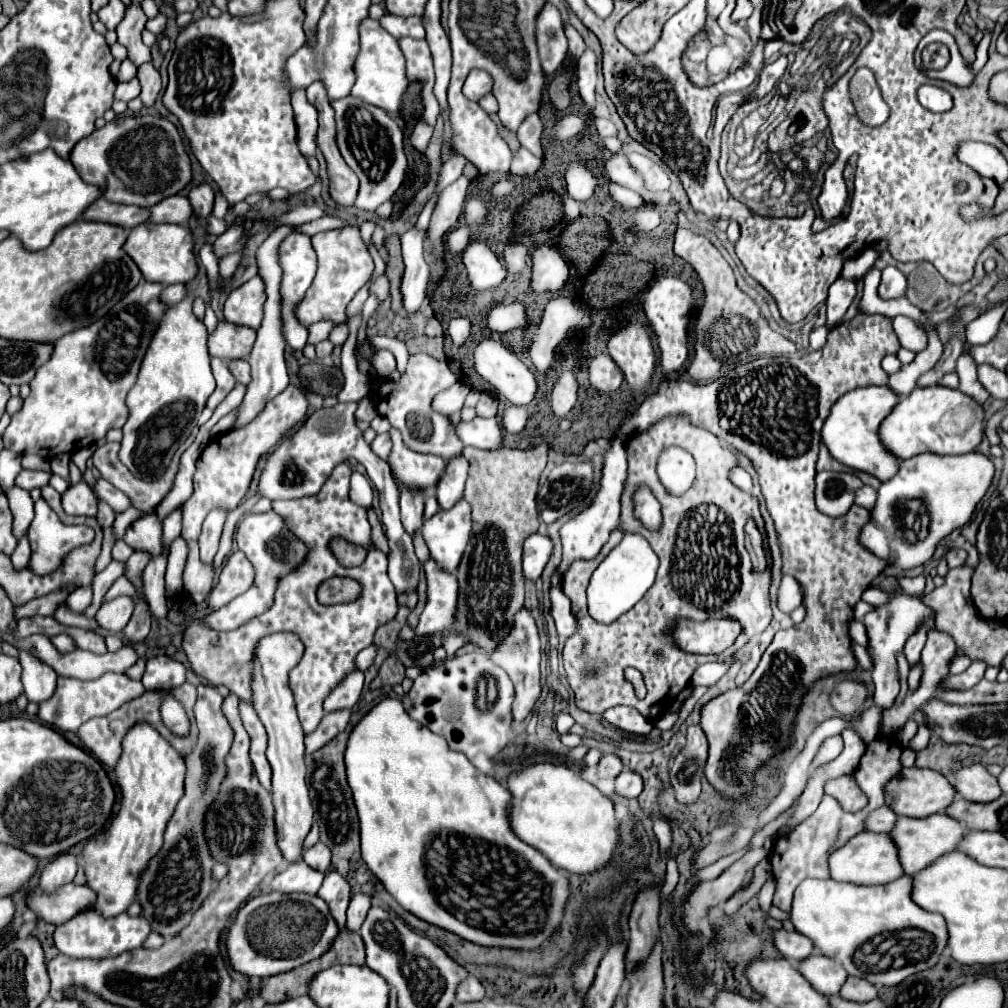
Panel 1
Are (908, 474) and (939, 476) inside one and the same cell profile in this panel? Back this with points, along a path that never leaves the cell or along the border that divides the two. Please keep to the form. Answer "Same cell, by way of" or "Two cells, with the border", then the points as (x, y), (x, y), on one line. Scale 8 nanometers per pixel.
Same cell, by way of (924, 471)

